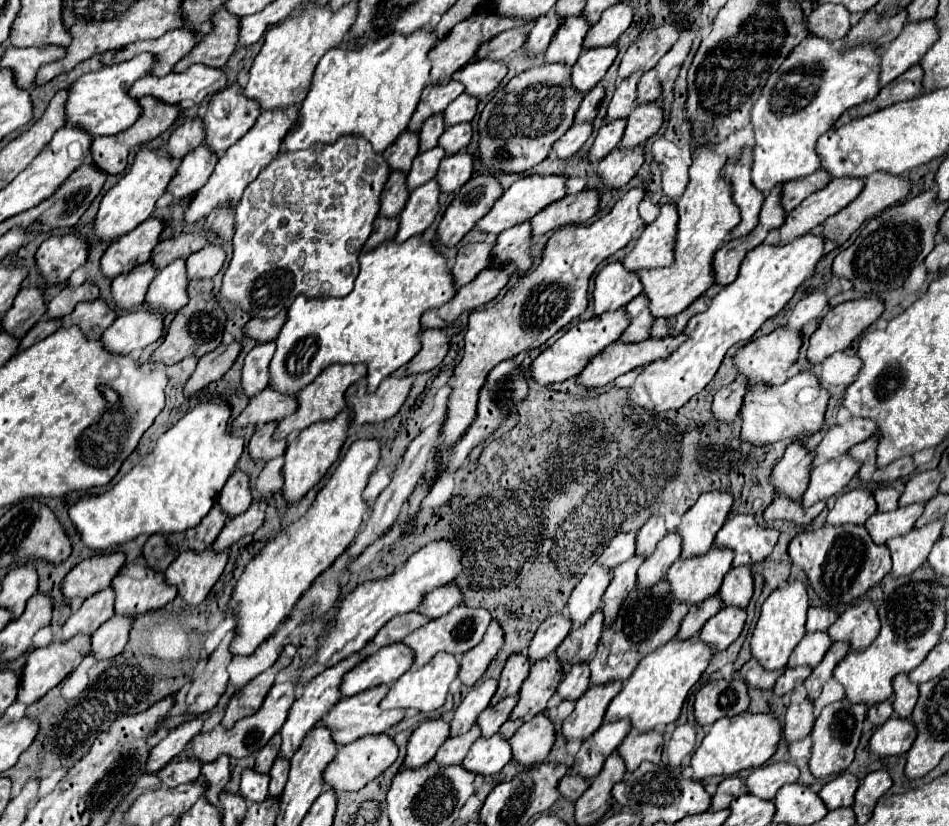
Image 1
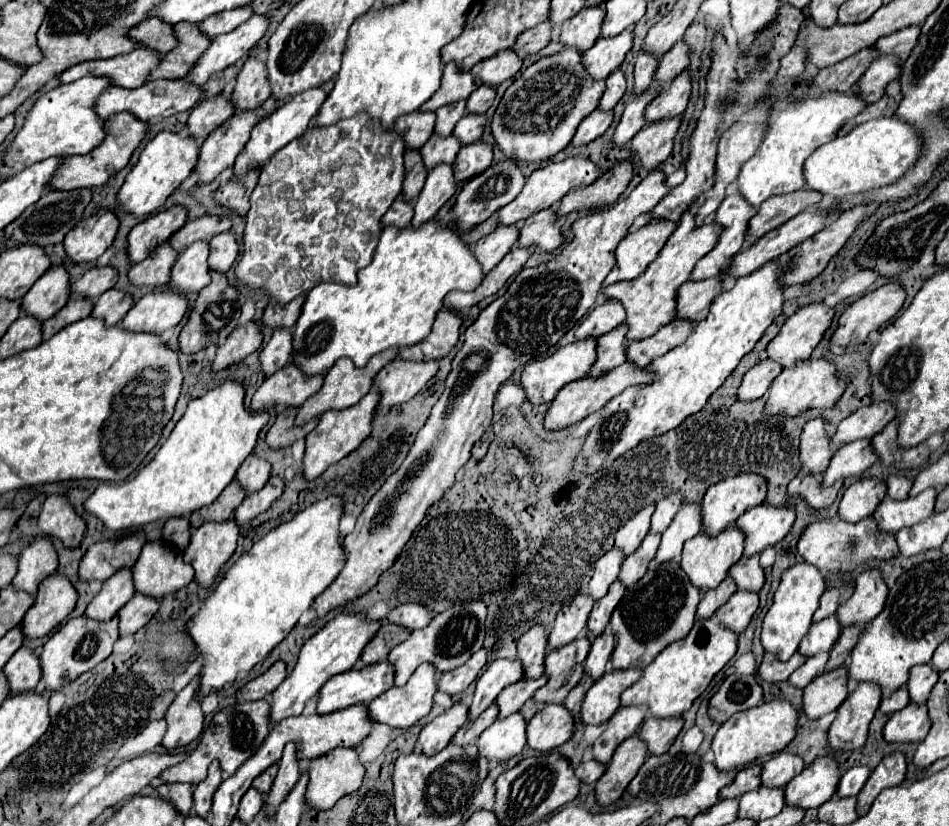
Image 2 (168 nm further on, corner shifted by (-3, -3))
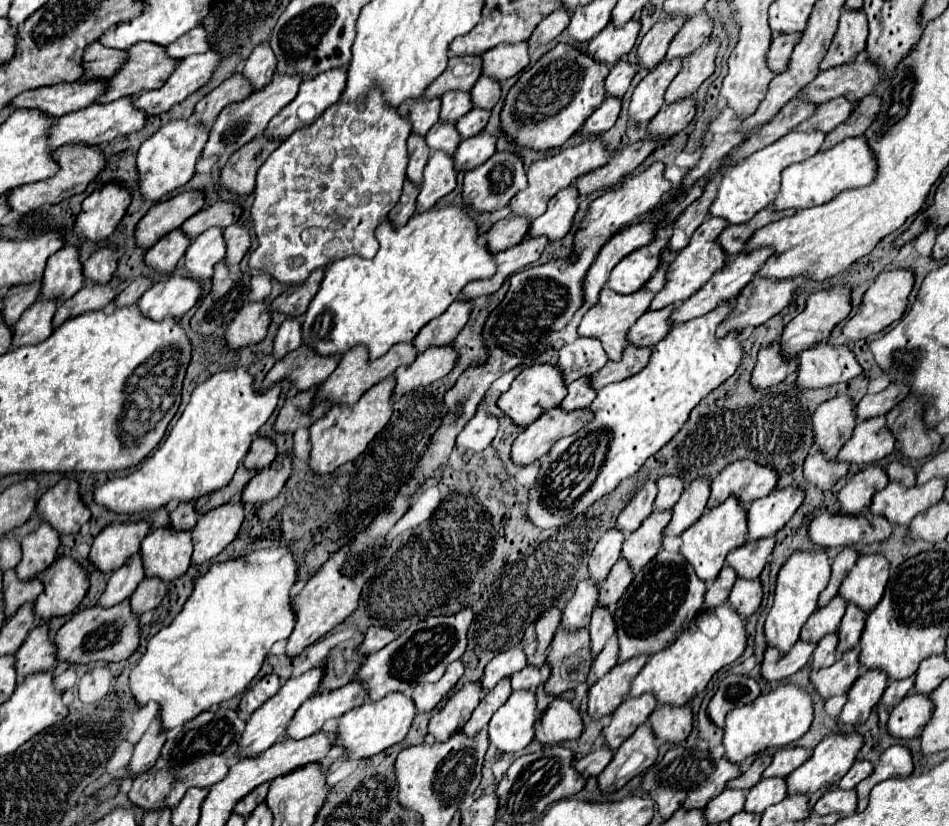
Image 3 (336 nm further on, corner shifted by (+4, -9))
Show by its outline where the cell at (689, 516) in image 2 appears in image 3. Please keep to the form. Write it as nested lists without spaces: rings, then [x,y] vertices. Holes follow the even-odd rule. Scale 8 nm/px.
[[[697,477],[689,483],[689,487],[683,491],[679,501],[673,507],[673,521],[665,529],[665,533],[679,535],[689,525],[693,525],[705,511],[707,499],[711,495],[711,479],[709,477]]]

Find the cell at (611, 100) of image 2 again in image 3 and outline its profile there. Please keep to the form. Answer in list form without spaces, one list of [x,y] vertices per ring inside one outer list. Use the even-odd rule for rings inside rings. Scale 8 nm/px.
[[[619,59],[611,67],[611,71],[609,71],[607,79],[605,79],[605,91],[607,91],[607,95],[623,97],[625,91],[627,91],[627,87],[631,85],[633,77],[637,75],[637,69],[639,67],[633,65],[633,63],[629,63],[627,59]]]

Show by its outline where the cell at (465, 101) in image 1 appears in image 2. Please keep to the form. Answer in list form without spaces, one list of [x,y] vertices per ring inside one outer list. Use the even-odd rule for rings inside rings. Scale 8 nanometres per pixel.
[[[480,85],[468,99],[466,99],[466,113],[470,115],[484,115],[488,111],[488,107],[494,101],[496,91],[488,85]]]

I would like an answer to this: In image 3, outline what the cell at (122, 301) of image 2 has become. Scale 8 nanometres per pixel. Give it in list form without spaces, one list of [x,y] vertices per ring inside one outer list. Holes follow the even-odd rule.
[[[137,277],[135,281],[131,281],[115,299],[115,305],[123,307],[123,305],[133,305],[141,299],[141,295],[151,287],[151,279],[147,277]]]

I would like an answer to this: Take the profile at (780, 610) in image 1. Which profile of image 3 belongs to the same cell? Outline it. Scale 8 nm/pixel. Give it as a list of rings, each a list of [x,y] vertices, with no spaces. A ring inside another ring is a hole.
[[[797,551],[783,563],[777,575],[775,601],[765,621],[767,645],[777,645],[777,649],[787,653],[797,643],[799,631],[809,619],[809,615],[817,609],[819,593],[827,587],[829,577],[831,577],[831,561],[825,551]]]

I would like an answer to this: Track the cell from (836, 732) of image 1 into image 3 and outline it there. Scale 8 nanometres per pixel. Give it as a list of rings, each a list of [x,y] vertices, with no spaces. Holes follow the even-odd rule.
[[[881,669],[865,671],[849,689],[849,701],[845,703],[839,723],[841,725],[857,725],[867,721],[873,705],[879,703],[885,687],[889,683],[889,677]]]

